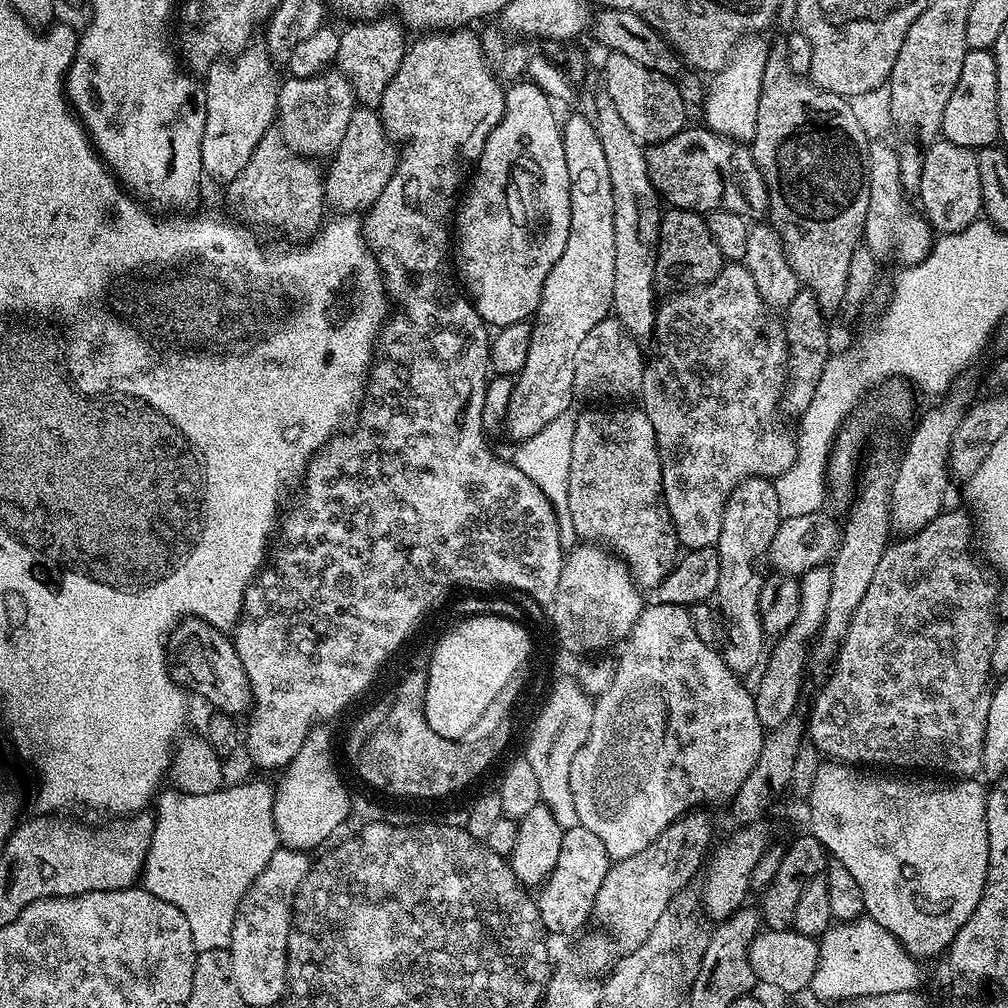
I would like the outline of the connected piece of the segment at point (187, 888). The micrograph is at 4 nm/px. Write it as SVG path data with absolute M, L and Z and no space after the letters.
M264 780L228 784L208 794L169 791L161 791L154 800L154 816L158 822L154 826L150 850L144 859L142 887L162 898L162 902L170 902L170 906L178 906L178 910L182 910L197 952L227 948L234 930L236 911L246 890L250 890L254 878L266 870L266 862L270 862L276 849L281 847L280 836L274 826L276 793L273 785L268 785Z

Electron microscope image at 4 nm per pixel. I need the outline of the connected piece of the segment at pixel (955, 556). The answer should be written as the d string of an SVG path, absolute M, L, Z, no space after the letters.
M945 510L922 530L884 549L872 585L850 618L832 673L821 686L812 713L806 716L807 739L829 761L853 766L889 764L892 770L944 764L945 773L952 778L972 778L983 769L1000 584L992 577L991 567L983 568L976 561L972 553L974 520L964 512Z

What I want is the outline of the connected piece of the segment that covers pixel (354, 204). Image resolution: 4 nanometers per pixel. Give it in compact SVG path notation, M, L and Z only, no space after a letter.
M357 106L350 114L350 123L346 126L346 134L342 137L338 150L330 158L329 164L332 165L326 168L324 177L325 205L329 209L336 208L332 210L340 214L358 214L371 208L372 203L382 194L382 190L386 190L386 182L394 174L397 159L397 145L384 129L384 123L380 120L379 111L373 110L368 106Z

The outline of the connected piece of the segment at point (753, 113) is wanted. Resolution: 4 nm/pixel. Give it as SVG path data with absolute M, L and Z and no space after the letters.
M763 35L745 36L728 56L719 72L707 81L702 111L703 123L719 136L751 142L758 126L758 98L762 94L762 74L766 70L769 41Z

